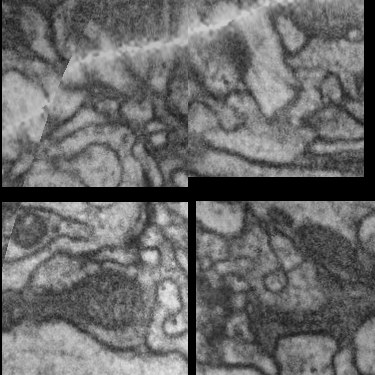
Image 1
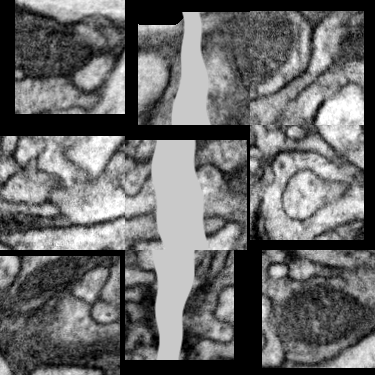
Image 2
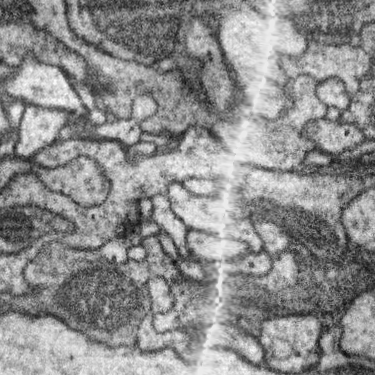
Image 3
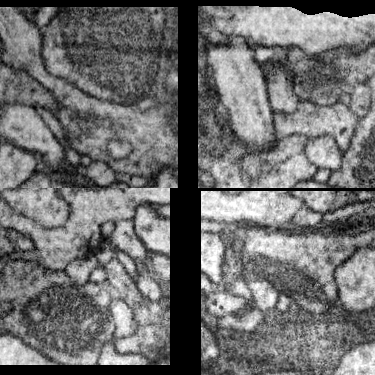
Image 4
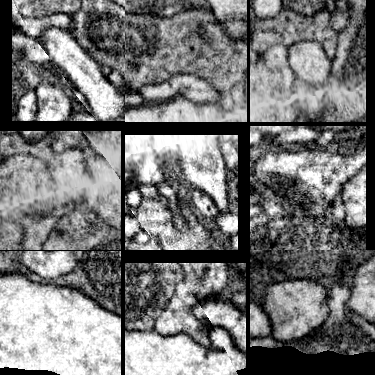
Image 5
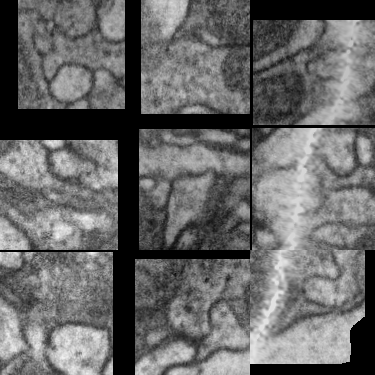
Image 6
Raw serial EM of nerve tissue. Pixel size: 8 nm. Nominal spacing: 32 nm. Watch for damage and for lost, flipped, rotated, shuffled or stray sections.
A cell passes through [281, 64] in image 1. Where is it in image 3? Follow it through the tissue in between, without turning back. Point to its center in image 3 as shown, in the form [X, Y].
[251, 51]

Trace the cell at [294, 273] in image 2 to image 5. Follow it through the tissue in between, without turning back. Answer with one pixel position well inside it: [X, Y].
[130, 227]

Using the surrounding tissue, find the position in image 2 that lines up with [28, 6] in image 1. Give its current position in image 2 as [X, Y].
[331, 19]

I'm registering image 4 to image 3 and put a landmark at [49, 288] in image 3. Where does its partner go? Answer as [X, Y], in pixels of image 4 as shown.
[10, 308]

